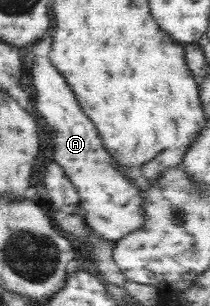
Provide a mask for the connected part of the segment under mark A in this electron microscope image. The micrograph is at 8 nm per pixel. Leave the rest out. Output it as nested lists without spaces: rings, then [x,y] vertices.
[[[35,56],[30,72],[36,90],[36,98],[31,104],[34,104],[38,114],[46,120],[53,145],[53,158],[76,187],[79,207],[85,210],[85,222],[104,240],[122,240],[127,234],[140,228],[145,221],[141,191],[122,173],[113,169],[113,158],[104,148],[97,128],[84,114],[76,95],[65,78],[50,63],[48,56]]]

